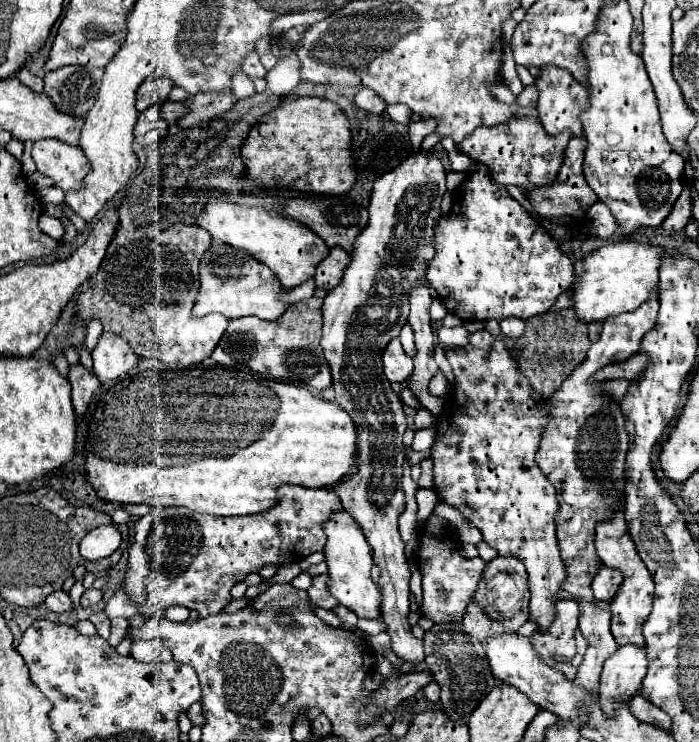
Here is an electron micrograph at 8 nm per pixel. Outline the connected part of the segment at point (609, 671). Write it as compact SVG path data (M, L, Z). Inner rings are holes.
M633 643L619 645L617 651L605 661L601 673L601 707L607 715L613 715L619 701L629 701L647 675L647 649Z

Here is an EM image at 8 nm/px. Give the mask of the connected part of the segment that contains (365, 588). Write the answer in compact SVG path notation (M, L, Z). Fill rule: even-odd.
M347 513L333 515L327 523L323 523L327 545L323 549L325 561L329 565L329 591L331 595L345 607L349 607L359 619L381 619L381 591L379 585L371 579L373 555L369 543L363 539L355 519Z

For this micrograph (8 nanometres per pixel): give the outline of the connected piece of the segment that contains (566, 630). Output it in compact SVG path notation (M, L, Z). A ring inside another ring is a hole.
M561 599L555 607L555 623L547 631L535 631L531 635L531 643L537 649L539 657L565 673L567 679L575 677L575 667L571 667L571 659L575 655L575 629L577 629L579 609L573 599ZM555 655L565 657L563 663L555 661Z

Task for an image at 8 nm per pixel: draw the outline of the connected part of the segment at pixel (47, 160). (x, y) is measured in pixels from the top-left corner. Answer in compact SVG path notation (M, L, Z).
M41 139L33 145L33 161L37 163L37 171L51 177L55 181L55 187L61 187L63 191L79 191L85 187L85 175L89 175L91 165L89 159L81 153L79 147L67 147L67 143L57 143L55 139Z

